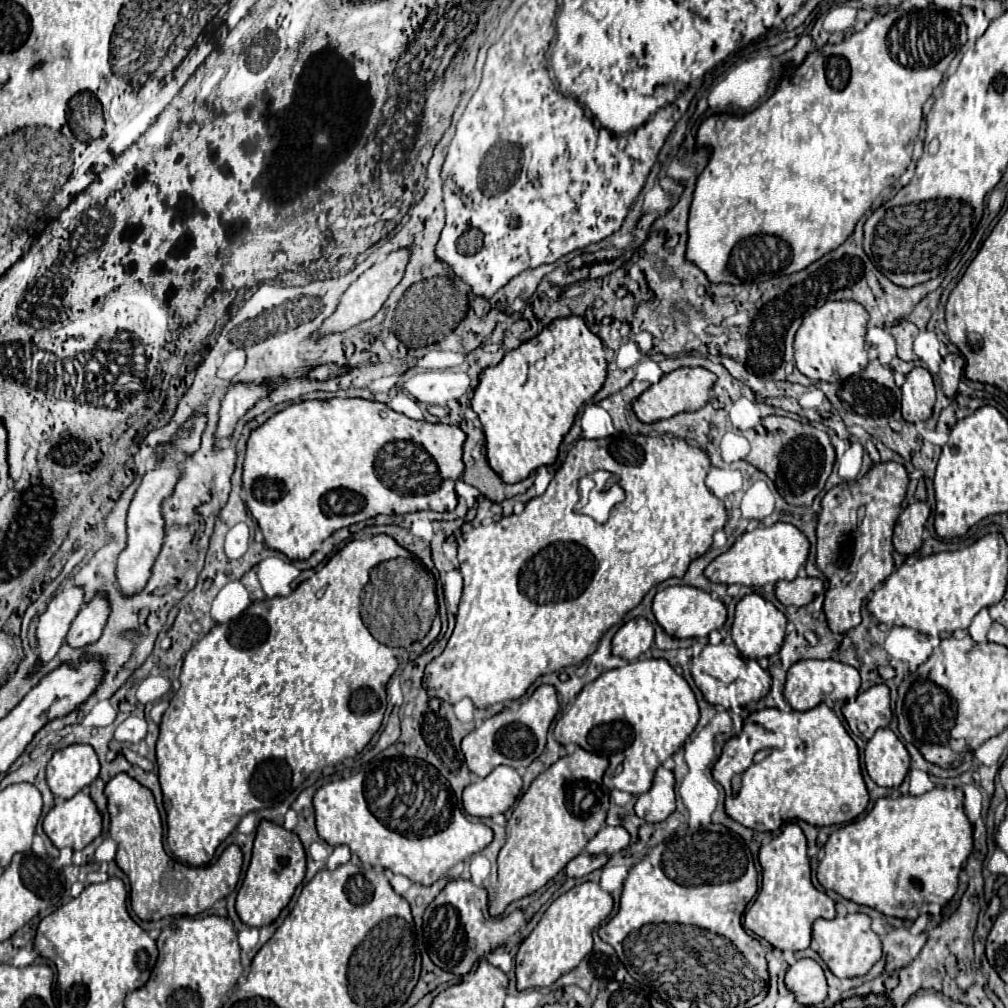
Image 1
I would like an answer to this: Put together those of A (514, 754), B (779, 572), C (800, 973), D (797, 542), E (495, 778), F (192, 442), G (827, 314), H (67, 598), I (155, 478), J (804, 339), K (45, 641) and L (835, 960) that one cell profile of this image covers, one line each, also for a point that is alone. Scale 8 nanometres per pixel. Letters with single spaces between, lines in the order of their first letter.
A
B D
C
E
F I
G J
H K
L

